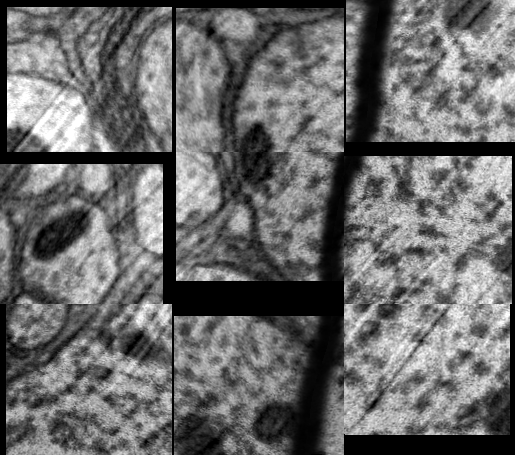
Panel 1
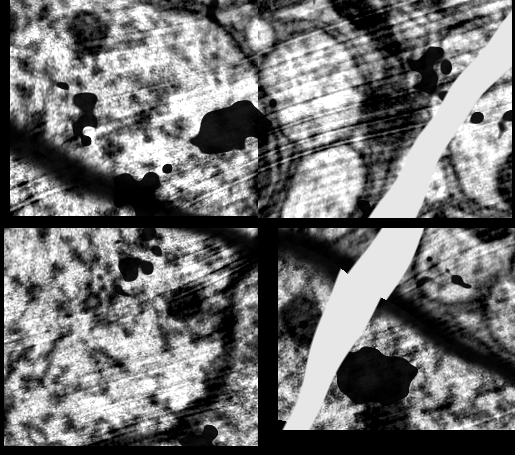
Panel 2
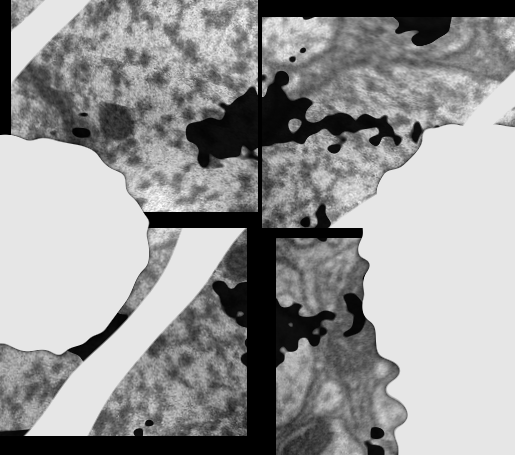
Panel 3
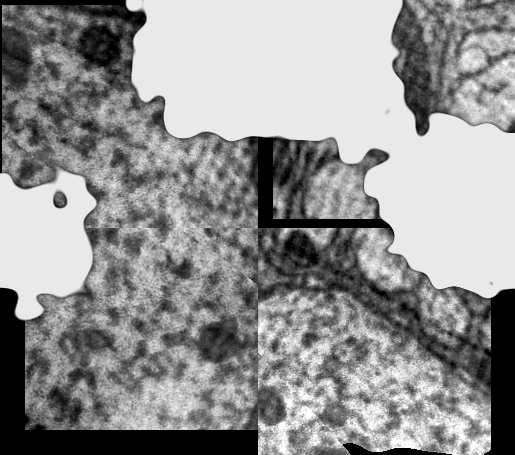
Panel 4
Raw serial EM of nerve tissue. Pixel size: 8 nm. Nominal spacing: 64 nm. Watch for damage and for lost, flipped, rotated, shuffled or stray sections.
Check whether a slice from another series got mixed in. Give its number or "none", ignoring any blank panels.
none

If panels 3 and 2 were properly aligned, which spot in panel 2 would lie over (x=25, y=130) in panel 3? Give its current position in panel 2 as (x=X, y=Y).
(x=297, y=273)

